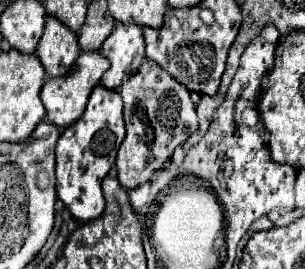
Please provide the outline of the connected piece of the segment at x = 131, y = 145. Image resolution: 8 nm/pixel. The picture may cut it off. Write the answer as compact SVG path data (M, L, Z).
M144 59L140 69L124 79L120 95L124 99L126 137L116 155L116 169L122 187L130 189L152 179L152 175L164 167L174 149L196 131L196 109L190 91L150 59Z

